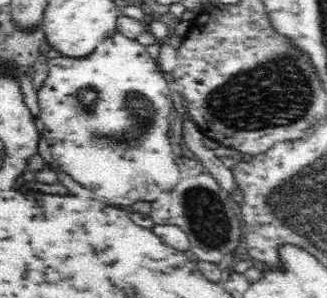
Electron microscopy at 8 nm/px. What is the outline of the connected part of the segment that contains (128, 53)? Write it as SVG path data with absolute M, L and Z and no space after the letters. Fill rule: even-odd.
M119 32L106 36L89 55L81 58L49 58L47 77L37 90L39 119L43 121L40 141L47 145L44 152L49 163L56 163L73 181L85 189L97 189L97 200L109 206L131 206L136 201L155 201L161 194L173 191L180 180L165 121L165 107L170 107L169 87L172 79L149 56L146 45L139 44ZM135 93L135 103L123 103L127 95Z

